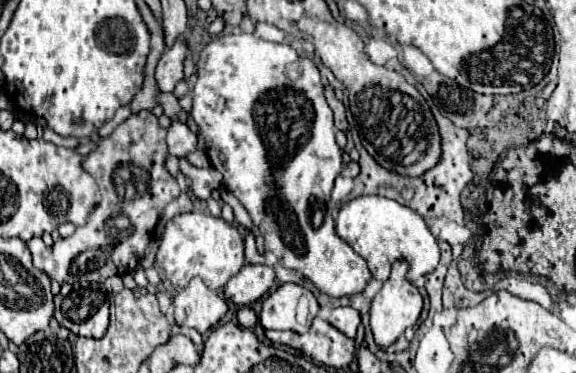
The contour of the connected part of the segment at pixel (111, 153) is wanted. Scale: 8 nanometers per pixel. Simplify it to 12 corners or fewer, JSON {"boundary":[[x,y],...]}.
{"boundary":[[151,112],[83,166],[101,204],[71,238],[29,240],[59,284],[123,276],[179,196]]}

